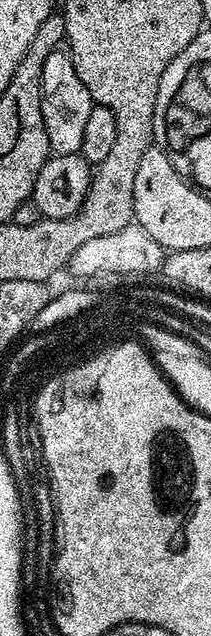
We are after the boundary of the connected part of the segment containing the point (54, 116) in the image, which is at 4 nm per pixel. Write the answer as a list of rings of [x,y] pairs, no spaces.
[[[60,49],[49,53],[49,57],[45,57],[45,69],[41,73],[41,117],[45,121],[45,133],[54,154],[79,154],[92,106],[89,89],[85,89],[81,77],[77,77],[77,69],[73,69],[70,51]]]

